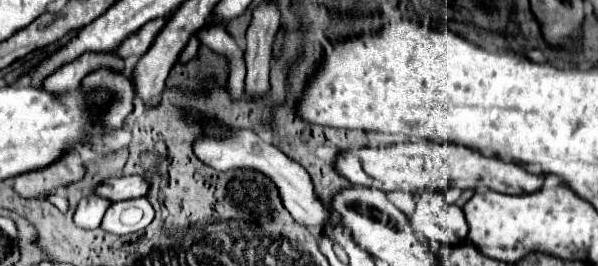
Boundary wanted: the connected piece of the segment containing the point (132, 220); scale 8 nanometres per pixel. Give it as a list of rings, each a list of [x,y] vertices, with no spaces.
[[[146,197],[112,203],[102,219],[102,229],[114,235],[130,235],[148,227],[154,219],[154,209]]]

